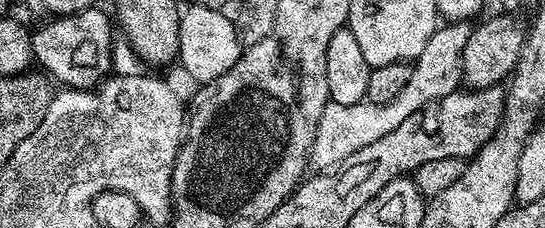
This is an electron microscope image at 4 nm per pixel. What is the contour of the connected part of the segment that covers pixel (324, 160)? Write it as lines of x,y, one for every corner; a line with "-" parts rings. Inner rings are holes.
465,22
446,23
438,27
412,63
409,80
392,103
375,104
366,100
353,106
342,106
341,103
328,101
318,123
317,134
314,135
310,165
318,171
332,171
357,150
377,142
379,138
395,130
406,118
418,115
423,106
431,102
438,103
449,93
456,91
462,81
462,56
470,33
470,25

